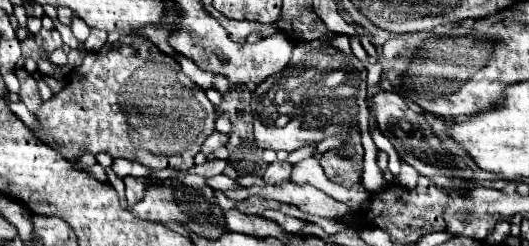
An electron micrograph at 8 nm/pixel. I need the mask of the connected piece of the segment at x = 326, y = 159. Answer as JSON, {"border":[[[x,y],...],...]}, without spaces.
{"border":[[[325,153],[321,157],[321,165],[323,165],[329,181],[343,185],[343,187],[361,183],[361,167],[357,161],[361,161],[361,159],[353,159],[351,153],[349,153],[349,159],[339,159],[337,155],[331,155],[331,153]]]}

